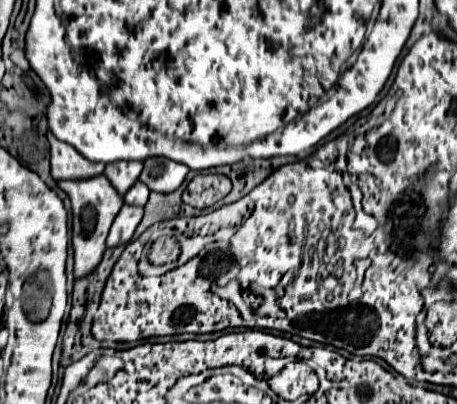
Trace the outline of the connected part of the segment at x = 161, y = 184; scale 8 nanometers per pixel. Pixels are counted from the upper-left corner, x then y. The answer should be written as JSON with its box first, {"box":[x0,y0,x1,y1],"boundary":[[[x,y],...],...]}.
{"box":[140,157,188,193],"boundary":[[[148,157],[144,161],[144,169],[140,173],[140,181],[148,185],[150,191],[156,193],[172,193],[176,191],[184,177],[188,175],[188,167],[176,163],[166,157]]]}

